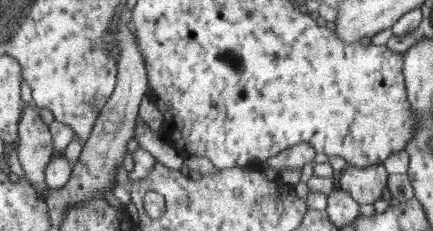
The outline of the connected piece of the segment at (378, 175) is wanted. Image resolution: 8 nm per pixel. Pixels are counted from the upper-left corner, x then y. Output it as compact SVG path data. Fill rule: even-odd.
M346 164L337 177L338 189L350 192L360 205L376 204L388 187L388 170L384 164L360 167Z

